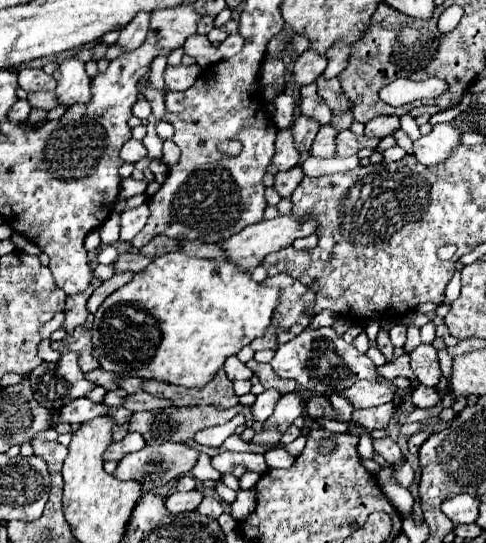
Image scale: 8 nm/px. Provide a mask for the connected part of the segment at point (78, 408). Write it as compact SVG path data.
M83 397L83 399L67 403L59 413L55 413L53 419L51 419L51 427L57 427L59 423L69 423L69 425L79 423L79 425L83 425L85 421L89 421L97 415L107 415L107 407L103 403L93 403L87 397Z

